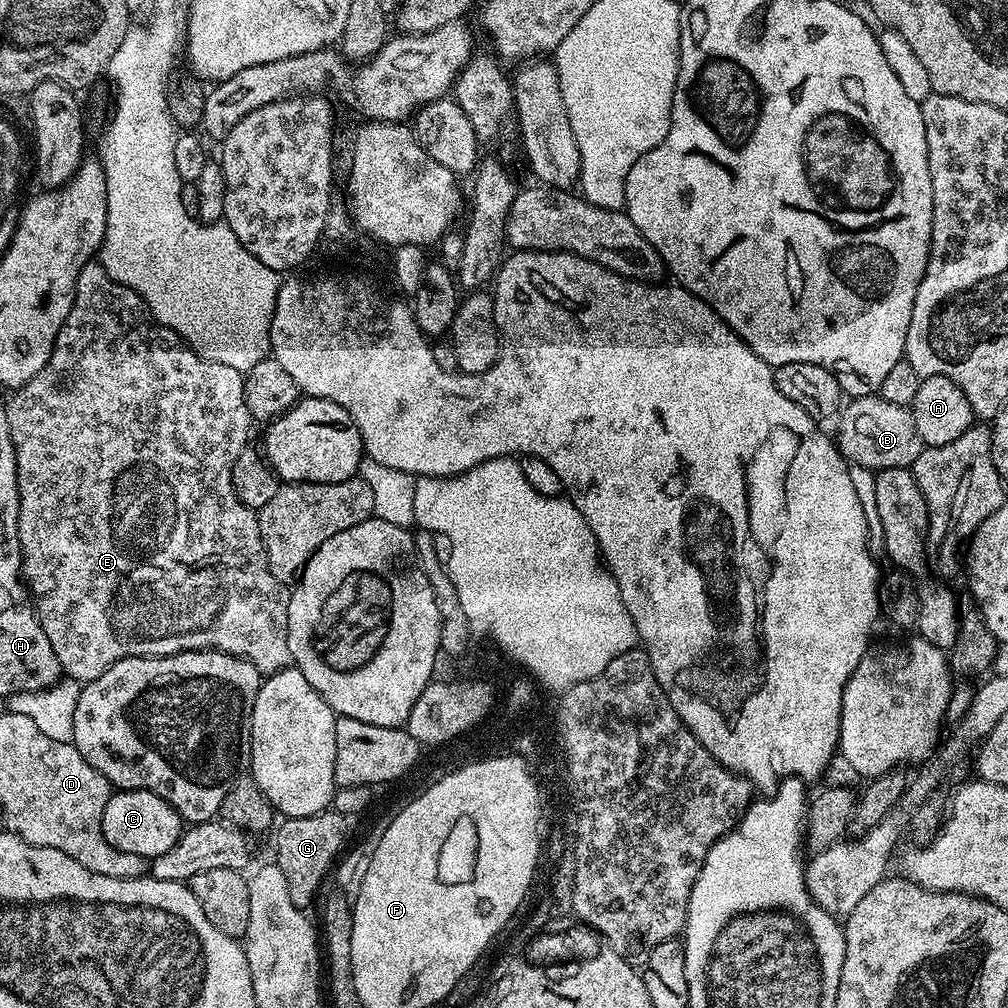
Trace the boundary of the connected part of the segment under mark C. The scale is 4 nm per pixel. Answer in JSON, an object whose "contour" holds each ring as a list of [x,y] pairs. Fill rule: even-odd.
{"contour":[[[113,791],[102,814],[102,834],[106,838],[106,842],[110,842],[110,846],[114,846],[118,850],[135,856],[151,858],[158,854],[166,854],[166,850],[170,850],[170,846],[174,846],[180,841],[181,831],[180,815],[153,792]]]}

